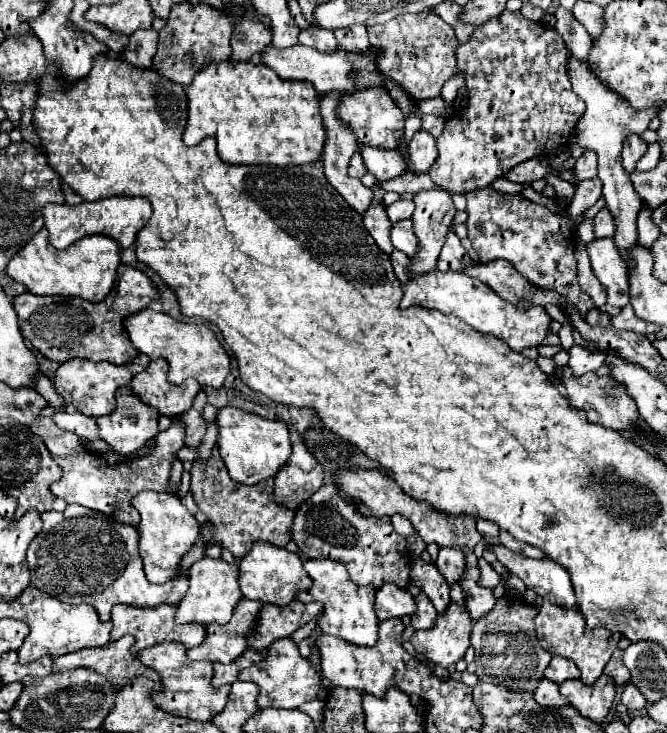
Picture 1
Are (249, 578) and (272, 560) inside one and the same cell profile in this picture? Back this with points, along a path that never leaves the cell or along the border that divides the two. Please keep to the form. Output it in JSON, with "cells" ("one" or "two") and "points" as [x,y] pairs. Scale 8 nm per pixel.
{"cells":"one","points":[[253,580],[266,567]]}

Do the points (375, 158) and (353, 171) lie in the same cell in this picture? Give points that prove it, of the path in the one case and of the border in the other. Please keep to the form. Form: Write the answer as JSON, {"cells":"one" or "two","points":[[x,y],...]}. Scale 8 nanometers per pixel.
{"cells":"two","points":[[360,150],[364,160],[364,165],[366,165],[367,167],[367,172]]}

